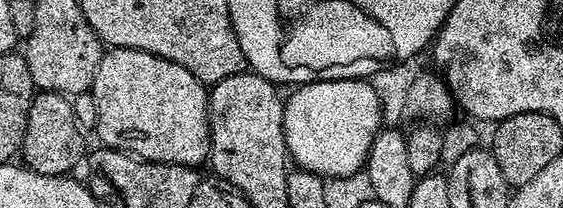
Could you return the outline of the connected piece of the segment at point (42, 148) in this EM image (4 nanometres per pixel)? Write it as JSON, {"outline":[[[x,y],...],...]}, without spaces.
{"outline":[[[45,92],[35,93],[32,100],[32,108],[28,108],[28,124],[24,132],[20,158],[29,169],[35,170],[38,174],[47,174],[47,176],[66,176],[71,173],[70,170],[78,161],[83,161],[87,153],[86,146],[87,135],[76,120],[73,101],[65,94],[48,94]]]}

